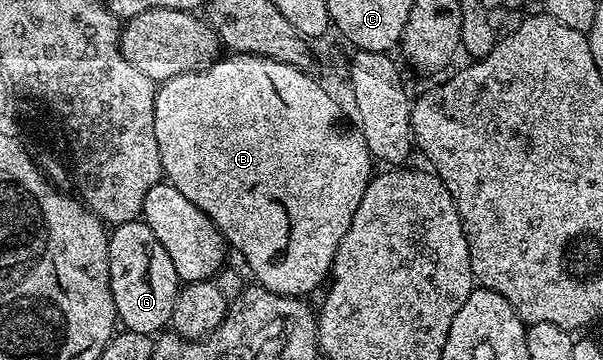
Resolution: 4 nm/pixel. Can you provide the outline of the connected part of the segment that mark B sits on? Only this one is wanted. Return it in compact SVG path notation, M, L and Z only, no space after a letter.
M230 54L219 58L209 68L201 72L180 74L171 80L161 81L154 94L154 125L156 126L156 146L160 146L160 162L165 179L192 202L192 206L200 209L222 232L227 245L234 248L246 259L250 267L249 275L255 276L261 287L272 290L281 296L306 298L313 288L321 289L324 281L331 275L336 250L340 242L344 242L344 234L348 234L348 226L352 226L352 217L356 214L356 206L360 206L360 198L364 198L364 190L370 185L372 175L372 157L364 142L361 131L353 123L342 117L342 108L322 89L318 80L313 80L309 71L288 66L284 62L276 62L263 56L243 56Z

